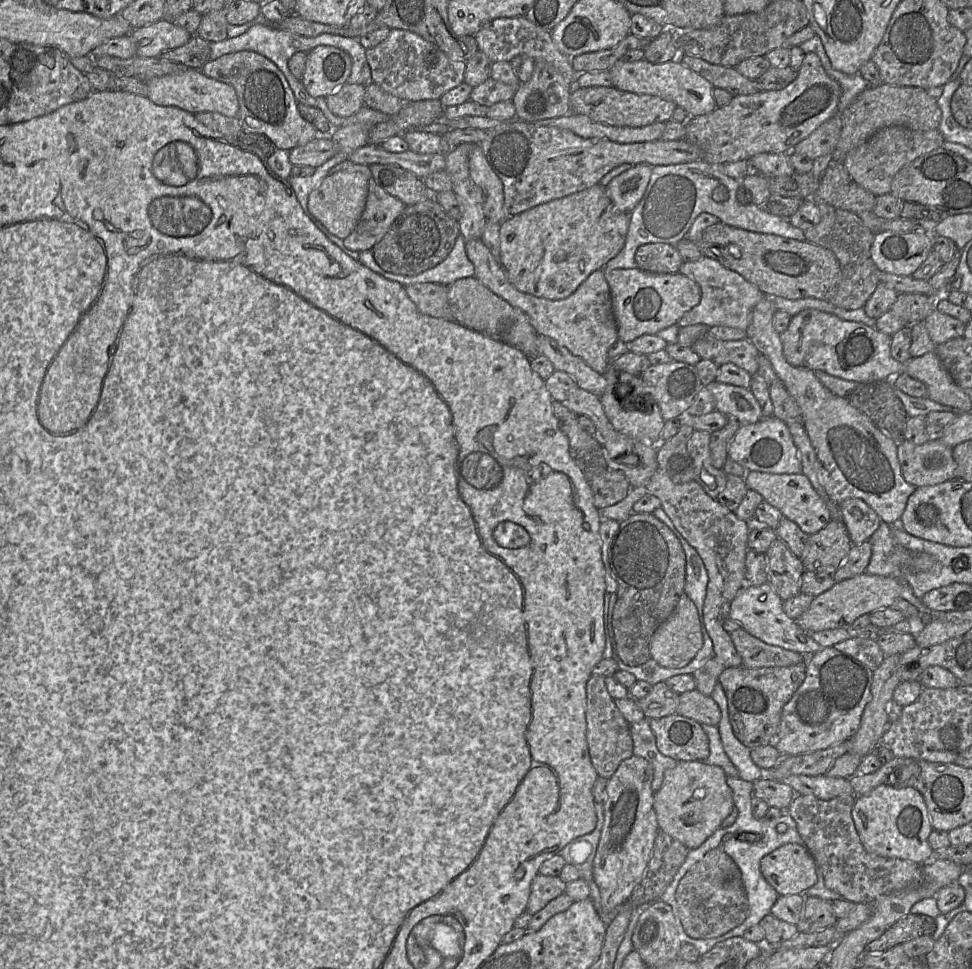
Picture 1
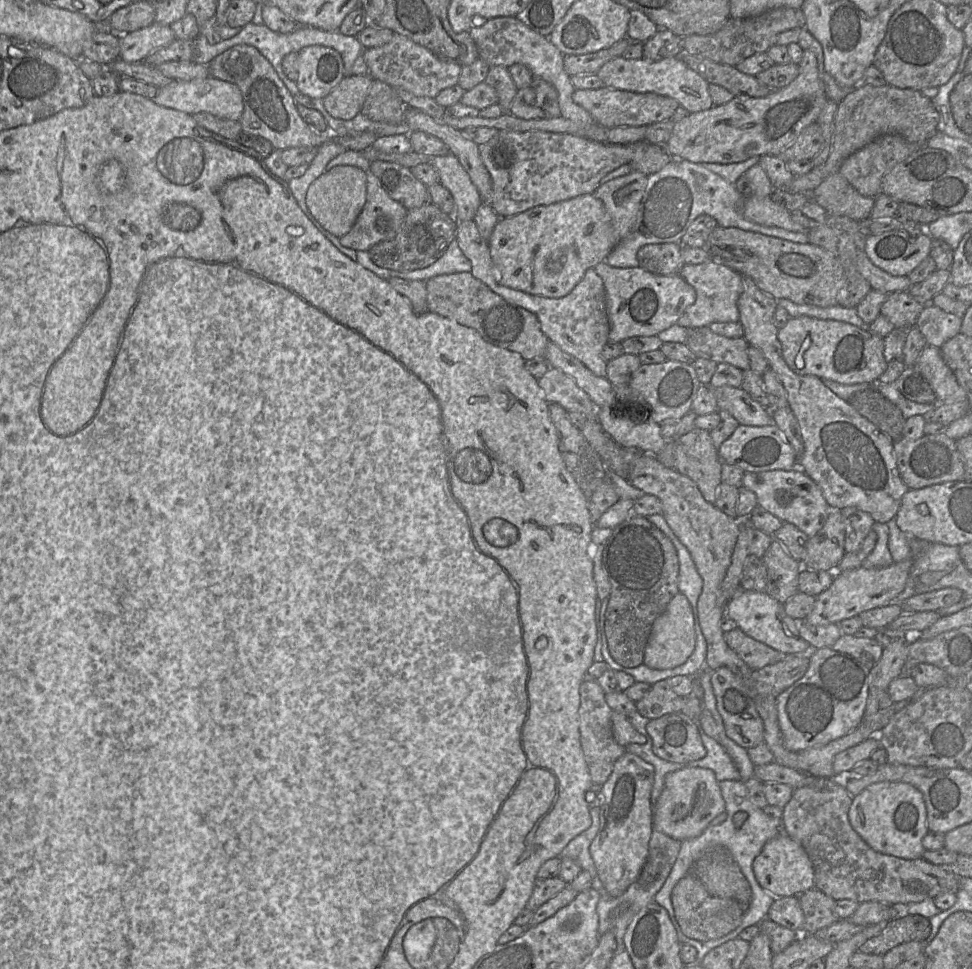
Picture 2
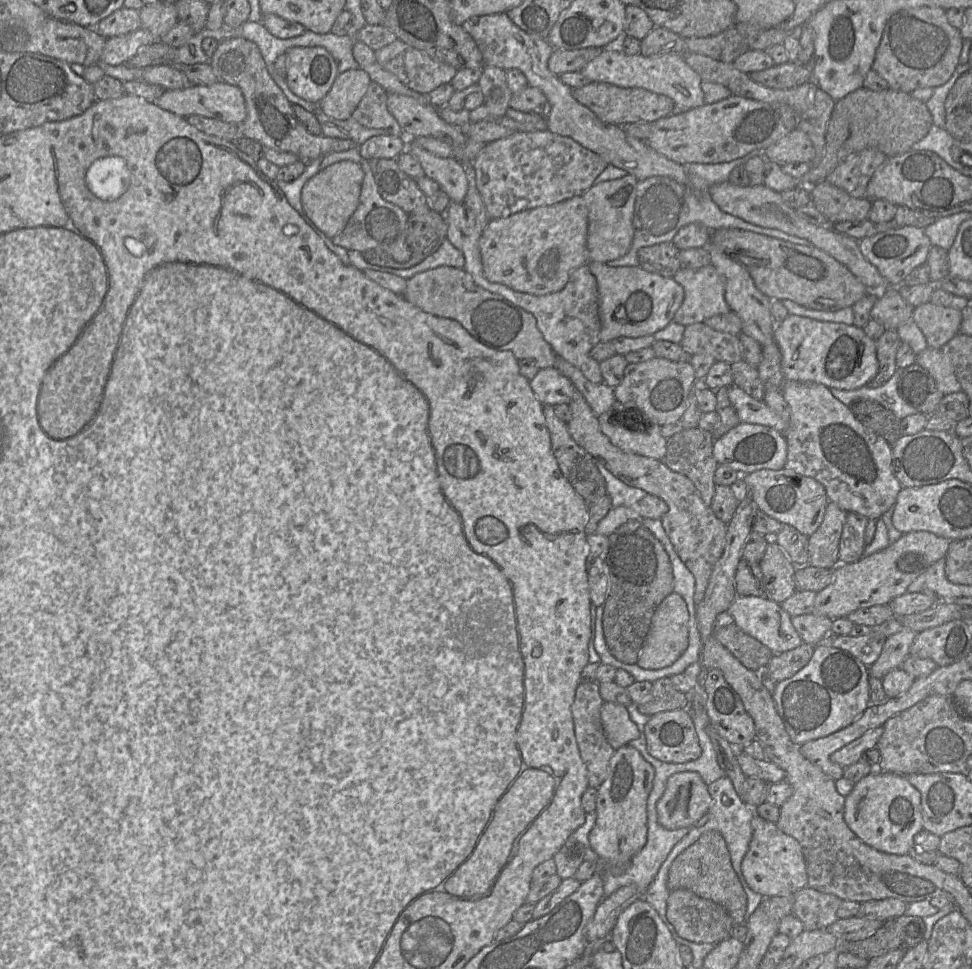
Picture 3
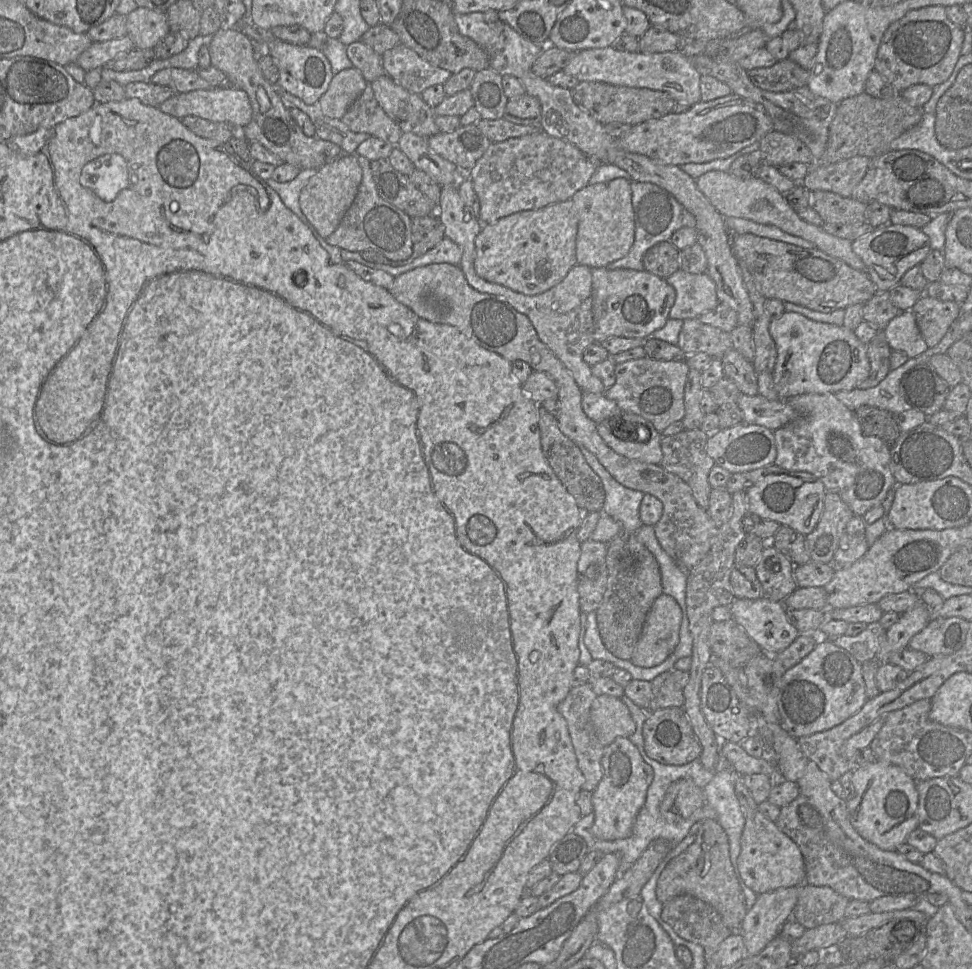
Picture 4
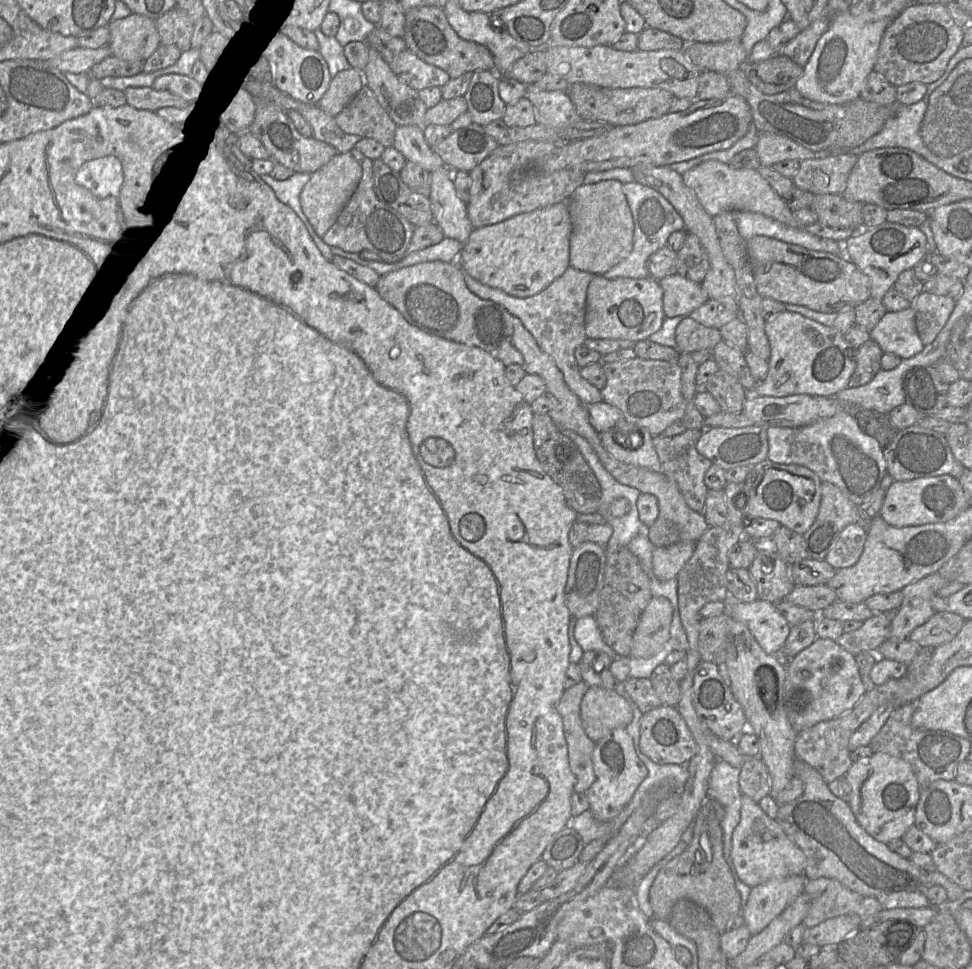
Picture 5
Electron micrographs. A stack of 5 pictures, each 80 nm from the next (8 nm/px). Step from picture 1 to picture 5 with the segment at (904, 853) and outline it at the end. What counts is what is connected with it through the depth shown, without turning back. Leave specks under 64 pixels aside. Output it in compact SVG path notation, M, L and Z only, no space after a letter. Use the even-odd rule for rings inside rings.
M876 752L867 759L853 762L845 778L852 788L849 806L860 826L874 839L888 844L891 840L902 839L905 832L914 826L921 788L912 767L906 761L886 753Z

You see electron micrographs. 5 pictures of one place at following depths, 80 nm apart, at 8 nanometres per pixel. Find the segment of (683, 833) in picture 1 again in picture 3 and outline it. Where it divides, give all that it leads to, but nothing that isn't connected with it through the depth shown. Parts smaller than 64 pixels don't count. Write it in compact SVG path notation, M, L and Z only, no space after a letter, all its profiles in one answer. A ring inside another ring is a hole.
M680 772L669 777L657 804L659 823L669 830L694 827L711 806L708 785L697 772Z

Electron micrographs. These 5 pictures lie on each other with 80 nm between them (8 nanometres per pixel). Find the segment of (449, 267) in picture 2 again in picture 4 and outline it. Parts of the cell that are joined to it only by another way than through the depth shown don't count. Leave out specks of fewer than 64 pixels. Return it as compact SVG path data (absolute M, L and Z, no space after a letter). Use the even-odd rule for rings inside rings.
M444 237L434 248L405 265L393 267L391 265L378 264L366 260L364 262L358 260L358 262L363 266L377 268L393 277L397 277L412 269L430 264L448 263L459 266L461 257L461 248L449 238Z

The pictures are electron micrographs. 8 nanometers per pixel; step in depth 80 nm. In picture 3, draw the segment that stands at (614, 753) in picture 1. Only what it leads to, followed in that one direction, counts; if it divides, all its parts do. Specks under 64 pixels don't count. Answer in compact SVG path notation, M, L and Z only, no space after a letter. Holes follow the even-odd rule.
M597 681L579 684L576 689L575 699L571 707L574 721L575 737L580 755L588 771L588 787L600 787L608 775L609 763L615 753L615 749L609 744L600 718L600 710L604 700L599 692Z

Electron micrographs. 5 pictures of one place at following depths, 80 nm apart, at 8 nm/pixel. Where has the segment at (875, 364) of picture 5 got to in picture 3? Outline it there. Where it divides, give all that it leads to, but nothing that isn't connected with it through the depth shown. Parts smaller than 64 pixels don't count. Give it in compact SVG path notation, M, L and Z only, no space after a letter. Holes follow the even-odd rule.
M894 329L886 330L876 341L876 355L879 370L876 376L866 385L876 388L885 384L897 370L896 353L901 340Z

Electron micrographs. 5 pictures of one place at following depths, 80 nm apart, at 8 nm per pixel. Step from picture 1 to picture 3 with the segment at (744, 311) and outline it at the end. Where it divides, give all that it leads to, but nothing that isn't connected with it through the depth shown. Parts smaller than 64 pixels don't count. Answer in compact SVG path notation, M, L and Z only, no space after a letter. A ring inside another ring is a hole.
M712 264L700 269L680 268L673 279L684 289L684 299L674 315L673 321L687 326L693 323L704 322L719 314L730 312L730 307L725 300L725 280Z

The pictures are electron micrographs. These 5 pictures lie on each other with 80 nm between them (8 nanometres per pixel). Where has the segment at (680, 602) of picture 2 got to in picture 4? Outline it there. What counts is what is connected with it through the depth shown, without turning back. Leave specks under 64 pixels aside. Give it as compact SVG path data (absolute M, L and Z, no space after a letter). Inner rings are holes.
M662 593L647 615L631 662L650 668L665 661L679 643L681 621L682 609L678 602Z

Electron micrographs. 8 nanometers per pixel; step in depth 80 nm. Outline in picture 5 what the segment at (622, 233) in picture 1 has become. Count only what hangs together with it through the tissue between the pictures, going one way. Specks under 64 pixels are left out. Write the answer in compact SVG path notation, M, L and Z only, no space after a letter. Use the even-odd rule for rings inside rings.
M558 202L473 229L456 262L482 284L516 297L530 297L547 288L570 266L571 232L569 203Z

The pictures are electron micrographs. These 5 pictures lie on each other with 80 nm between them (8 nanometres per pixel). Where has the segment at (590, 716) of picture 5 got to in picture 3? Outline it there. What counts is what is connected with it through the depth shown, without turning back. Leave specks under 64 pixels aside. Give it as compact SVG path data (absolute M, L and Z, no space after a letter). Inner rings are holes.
M604 701L600 718L605 736L615 750L629 745L640 736L637 725L631 720L624 705Z

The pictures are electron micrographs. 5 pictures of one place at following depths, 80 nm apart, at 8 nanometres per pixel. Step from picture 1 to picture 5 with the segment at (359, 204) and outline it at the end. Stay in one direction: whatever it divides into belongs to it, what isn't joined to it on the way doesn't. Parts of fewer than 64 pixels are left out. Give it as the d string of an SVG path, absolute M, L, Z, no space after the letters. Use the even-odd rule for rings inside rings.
M348 153L336 154L326 165L313 173L300 194L300 205L317 236L322 238L354 193L361 179L361 167Z

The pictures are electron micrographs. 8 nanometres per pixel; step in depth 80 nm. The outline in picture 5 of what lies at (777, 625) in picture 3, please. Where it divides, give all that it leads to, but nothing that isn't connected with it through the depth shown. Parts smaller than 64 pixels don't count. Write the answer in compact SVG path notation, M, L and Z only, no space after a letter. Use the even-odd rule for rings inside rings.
M728 597L727 613L745 624L764 651L781 655L791 625L778 611L776 604L760 600L742 602Z

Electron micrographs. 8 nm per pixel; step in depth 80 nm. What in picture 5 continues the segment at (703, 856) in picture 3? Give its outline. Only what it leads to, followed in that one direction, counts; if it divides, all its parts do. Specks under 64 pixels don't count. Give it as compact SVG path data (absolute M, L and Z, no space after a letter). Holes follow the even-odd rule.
M709 797L697 813L693 838L686 850L672 859L657 874L649 890L653 919L667 920L673 905L680 899L691 900L704 907L722 934L728 920L742 911L741 896L735 887L730 867L723 854L723 831Z

